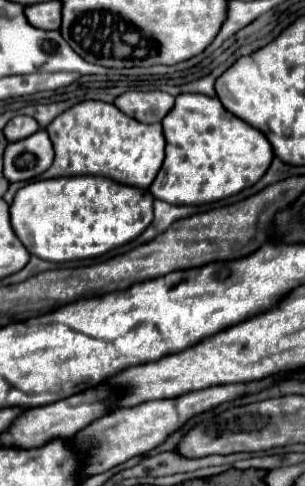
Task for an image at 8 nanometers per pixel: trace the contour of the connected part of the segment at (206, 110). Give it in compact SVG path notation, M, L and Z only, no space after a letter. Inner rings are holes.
M183 93L175 99L173 109L163 119L163 135L167 141L165 147L165 161L151 183L149 191L155 199L161 199L165 203L173 205L207 205L221 201L225 197L231 197L251 185L255 185L267 171L273 159L271 143L257 131L255 127L247 125L245 121L237 119L233 113L225 111L221 101L217 97L207 95L195 95L195 93Z

